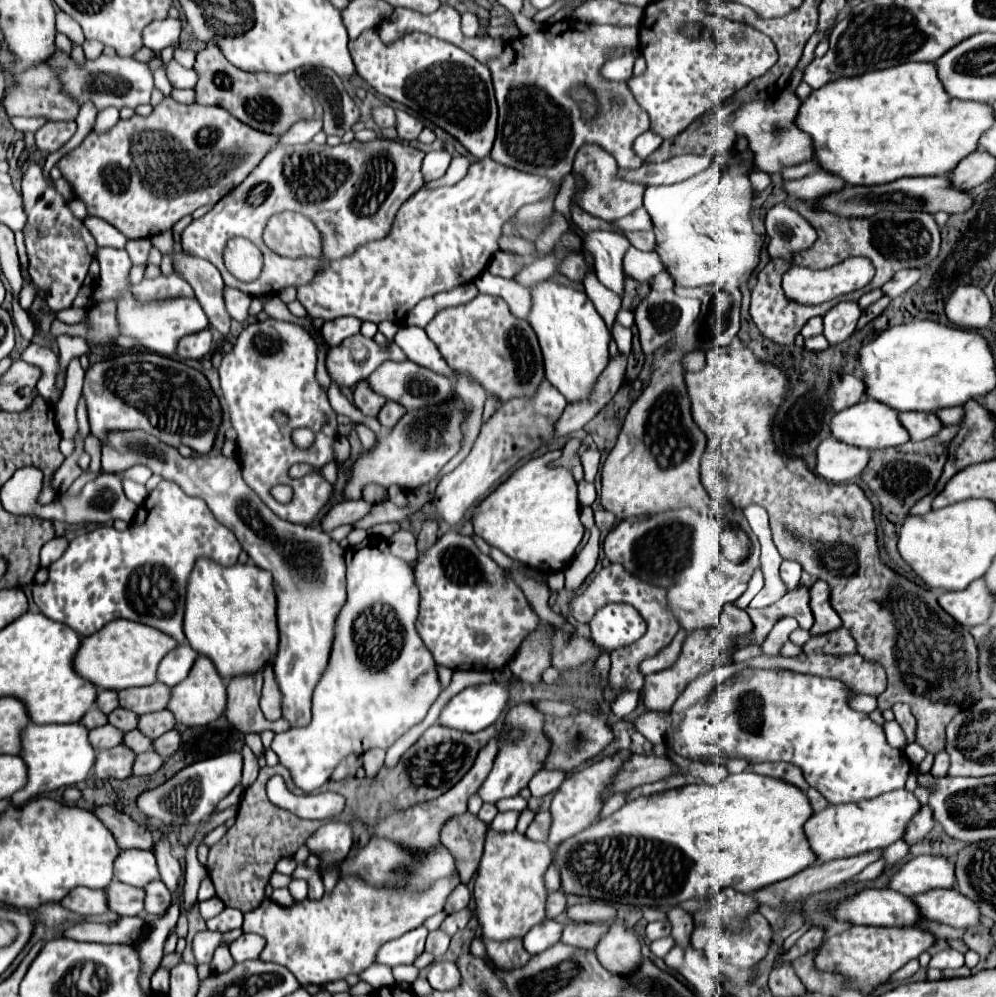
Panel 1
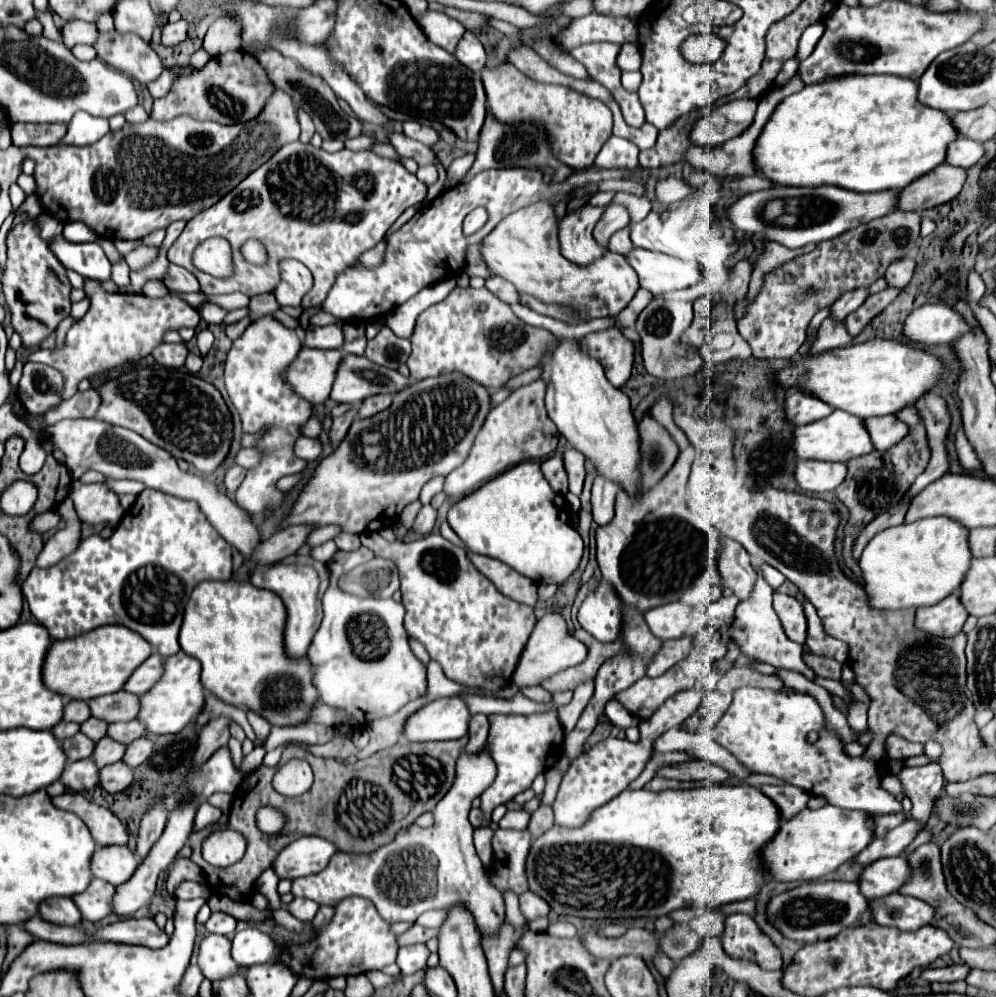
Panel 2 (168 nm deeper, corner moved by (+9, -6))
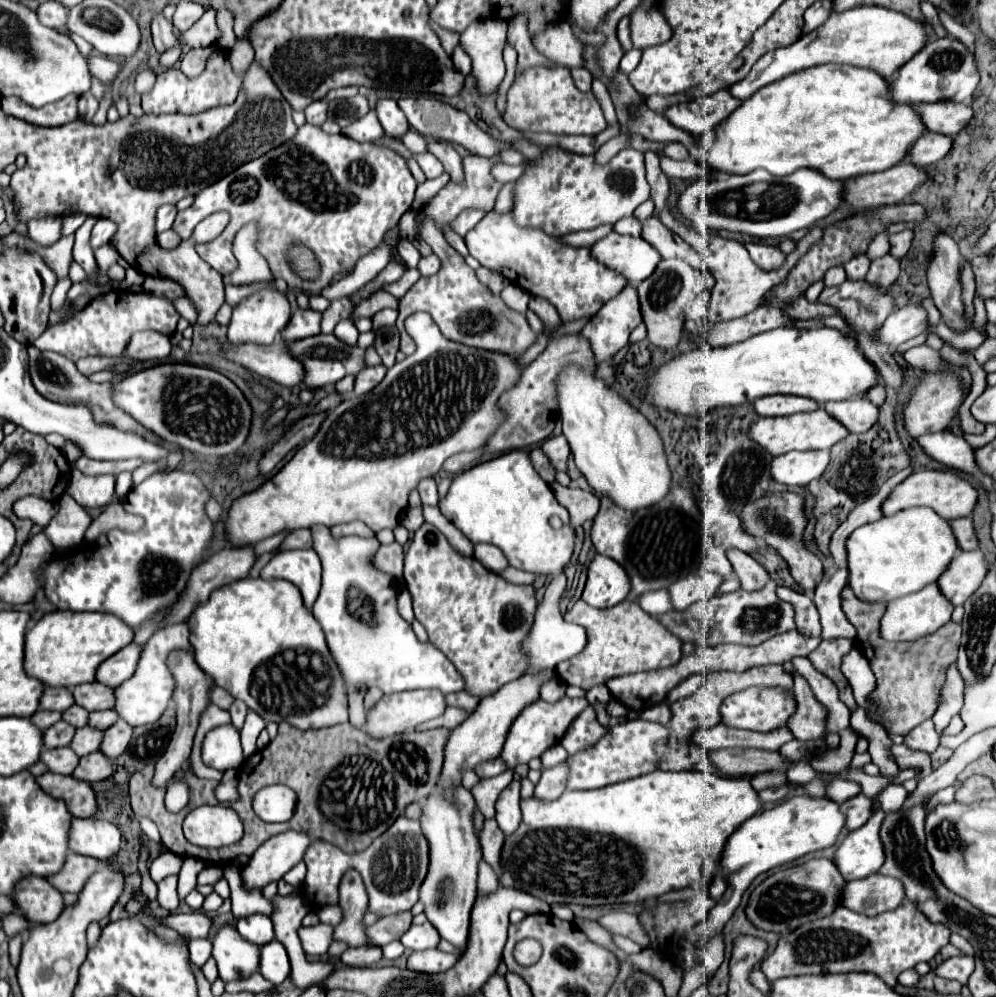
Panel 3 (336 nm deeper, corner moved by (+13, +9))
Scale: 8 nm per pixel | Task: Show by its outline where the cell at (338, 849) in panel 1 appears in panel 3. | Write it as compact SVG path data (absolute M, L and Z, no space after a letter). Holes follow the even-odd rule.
M287 830L269 838L241 870L245 886L263 888L273 880L281 880L285 872L303 860L311 842L309 834L299 830Z

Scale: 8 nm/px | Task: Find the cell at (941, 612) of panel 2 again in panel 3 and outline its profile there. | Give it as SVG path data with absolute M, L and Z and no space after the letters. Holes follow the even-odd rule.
M935 582L915 594L891 600L885 616L881 618L881 636L885 640L895 640L895 642L915 640L915 638L931 634L937 628L941 628L943 624L947 624L951 620L951 614L953 614L953 604L949 604L949 600L945 600L945 596L941 594L941 590L937 588L937 582Z

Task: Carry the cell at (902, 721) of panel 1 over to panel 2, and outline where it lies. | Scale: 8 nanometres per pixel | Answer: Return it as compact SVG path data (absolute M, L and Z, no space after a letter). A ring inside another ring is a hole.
M889 739L887 743L887 753L889 759L901 759L901 757L913 757L913 755L923 755L925 749L921 743L909 743L905 739Z

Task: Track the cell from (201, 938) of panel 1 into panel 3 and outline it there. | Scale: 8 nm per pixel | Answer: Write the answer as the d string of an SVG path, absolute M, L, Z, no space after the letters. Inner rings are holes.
M233 922L221 926L213 938L213 958L219 968L221 980L233 980L257 972L259 946L245 942L235 930Z

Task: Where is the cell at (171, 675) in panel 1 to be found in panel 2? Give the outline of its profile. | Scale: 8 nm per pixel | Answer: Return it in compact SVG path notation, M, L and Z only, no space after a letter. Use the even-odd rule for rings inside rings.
M153 653L149 659L145 659L145 663L141 663L141 667L133 671L133 675L123 685L123 691L143 695L145 691L149 691L149 687L153 687L153 683L157 683L159 677L161 677L161 655Z

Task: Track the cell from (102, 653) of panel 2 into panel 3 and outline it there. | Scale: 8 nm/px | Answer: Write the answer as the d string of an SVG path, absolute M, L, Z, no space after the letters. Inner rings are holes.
M51 612L25 634L25 672L41 678L45 686L73 688L95 680L97 668L109 656L133 642L135 630L113 614L99 612Z

